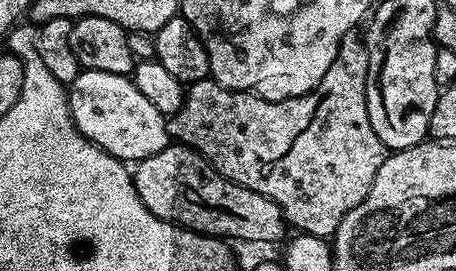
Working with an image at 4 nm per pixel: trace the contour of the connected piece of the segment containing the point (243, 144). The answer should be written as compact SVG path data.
M353 31L342 35L342 43L338 47L338 55L334 59L334 63L330 63L330 71L326 71L326 75L322 75L318 87L314 87L309 93L301 97L271 101L270 99L262 99L257 93L243 93L237 89L227 89L211 79L196 81L194 84L187 86L184 102L180 110L177 113L171 114L168 123L169 134L179 144L186 145L198 155L202 155L226 179L230 179L250 191L258 191L258 195L266 195L266 199L278 203L278 207L284 212L285 222L291 228L293 225L293 230L309 233L310 235L318 235L319 237L331 238L335 234L336 228L342 223L342 219L346 219L346 215L350 215L350 211L354 211L354 207L358 207L358 203L362 203L362 199L366 199L366 195L378 175L378 167L382 167L386 156L382 139L378 139L374 126L370 124L370 115L366 107L368 42L361 34L360 37L358 34L359 32Z

